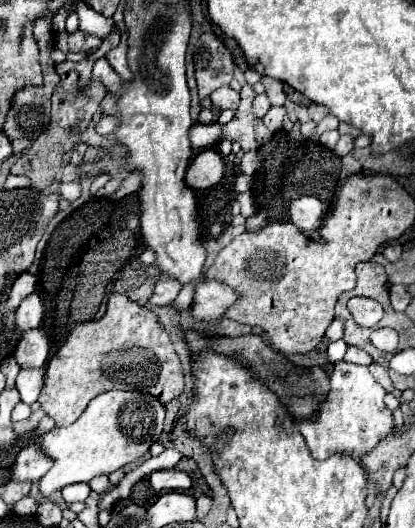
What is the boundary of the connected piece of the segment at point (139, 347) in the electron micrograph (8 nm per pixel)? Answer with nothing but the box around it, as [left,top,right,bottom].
[38,295,184,427]

